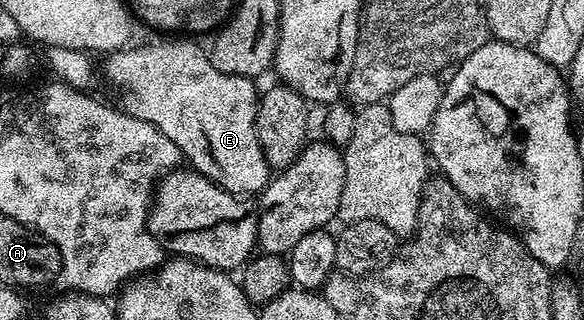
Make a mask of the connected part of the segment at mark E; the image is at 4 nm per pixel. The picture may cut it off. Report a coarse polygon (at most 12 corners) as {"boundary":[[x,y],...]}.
{"boundary":[[193,41],[104,58],[120,108],[257,195],[259,89]]}

